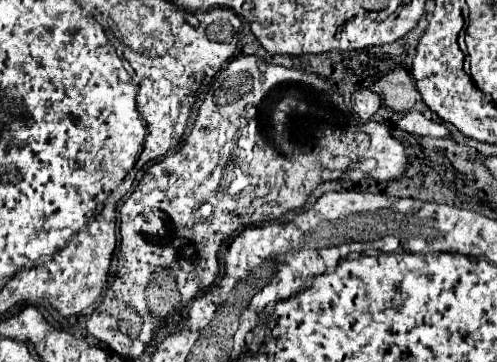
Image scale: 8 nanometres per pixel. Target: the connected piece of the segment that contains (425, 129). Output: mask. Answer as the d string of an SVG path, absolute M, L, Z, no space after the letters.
M406 112L398 122L396 122L398 128L410 132L410 134L418 134L418 136L450 136L448 128L444 124L438 124L438 122L432 122L428 118L424 118L420 112Z

